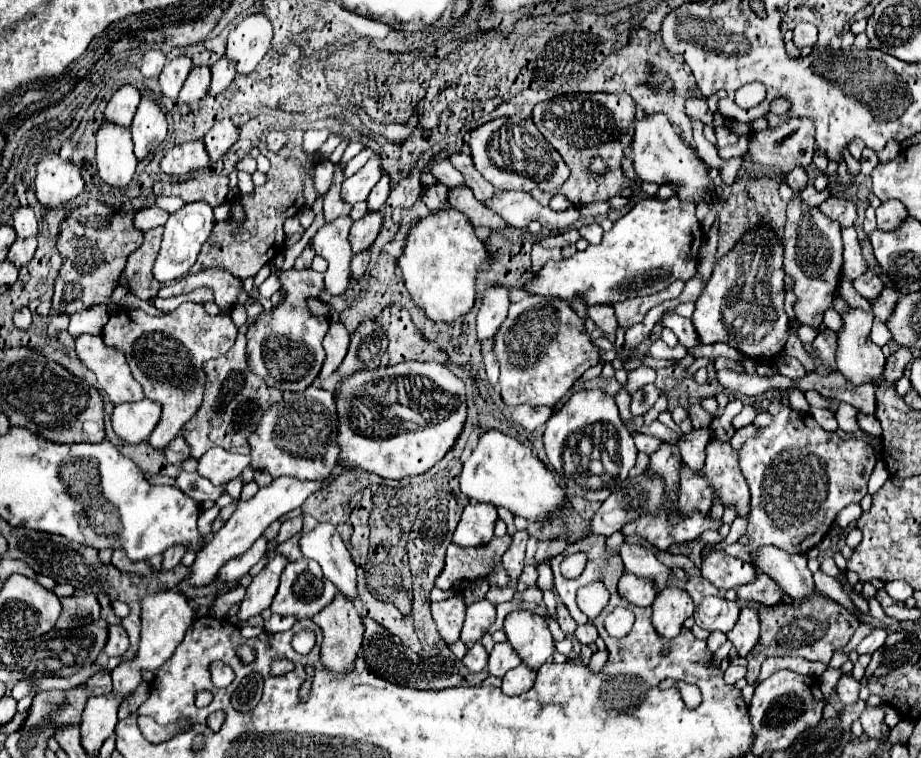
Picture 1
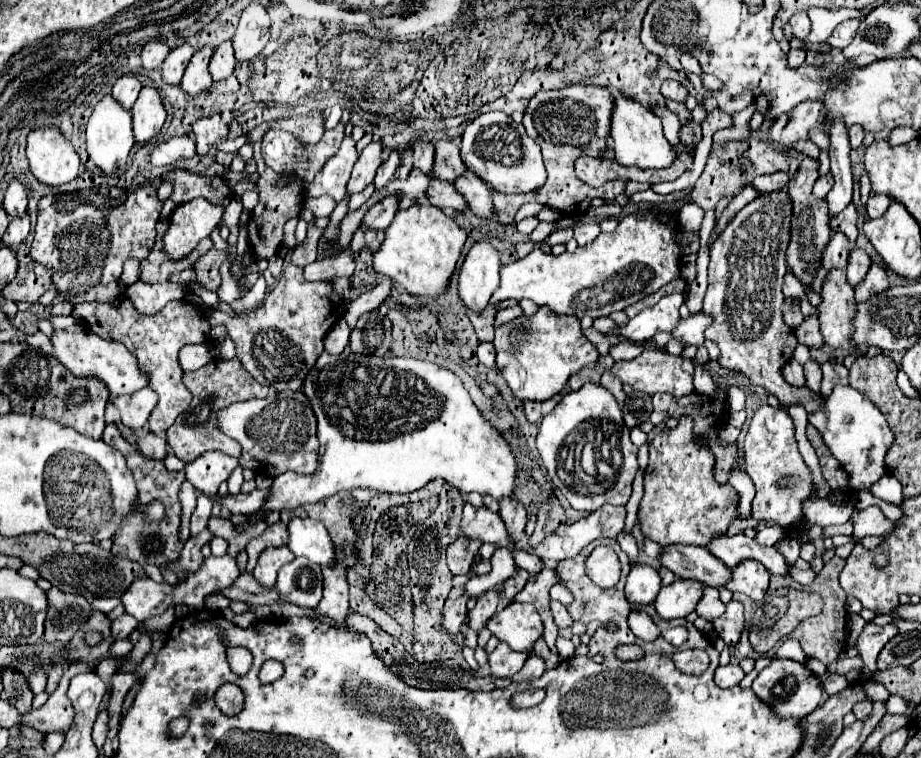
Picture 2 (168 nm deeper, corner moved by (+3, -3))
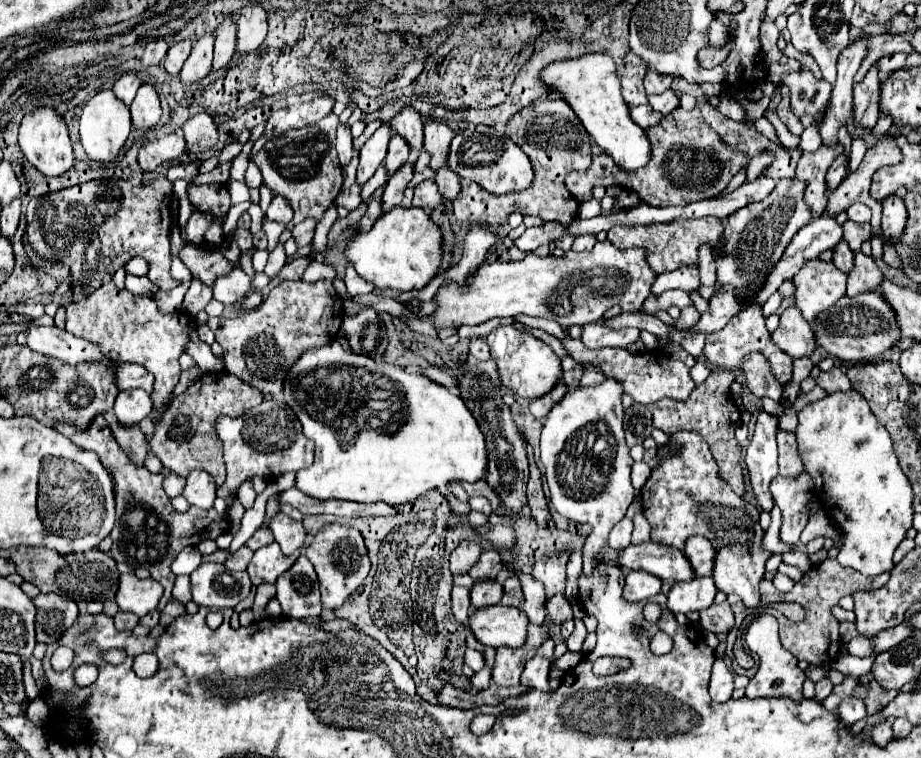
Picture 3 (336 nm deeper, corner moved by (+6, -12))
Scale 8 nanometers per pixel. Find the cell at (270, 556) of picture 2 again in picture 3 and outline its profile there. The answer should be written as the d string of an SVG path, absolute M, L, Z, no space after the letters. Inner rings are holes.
M272 543L266 545L262 549L258 549L248 565L248 575L252 579L254 585L260 583L274 583L284 571L288 571L294 561L298 559L300 553L292 553L292 555L284 555L280 551L280 545Z

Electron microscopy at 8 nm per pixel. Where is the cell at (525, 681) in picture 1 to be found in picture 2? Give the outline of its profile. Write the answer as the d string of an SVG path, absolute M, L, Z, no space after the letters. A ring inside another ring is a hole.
M531 654L523 666L523 670L519 674L513 676L513 682L533 682L537 678L541 678L545 672L545 660L537 654Z

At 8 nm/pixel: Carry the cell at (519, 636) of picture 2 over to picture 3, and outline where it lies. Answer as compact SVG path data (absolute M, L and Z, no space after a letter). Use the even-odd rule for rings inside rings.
M494 605L478 609L470 617L470 629L476 639L488 647L518 649L528 637L528 617L516 607Z

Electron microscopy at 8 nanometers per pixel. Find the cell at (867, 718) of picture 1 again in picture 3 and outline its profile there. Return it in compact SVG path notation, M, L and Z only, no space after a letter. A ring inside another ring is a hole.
M846 697L840 705L840 719L846 723L846 725L854 725L856 721L868 717L866 715L866 709L864 709L864 703L856 697Z

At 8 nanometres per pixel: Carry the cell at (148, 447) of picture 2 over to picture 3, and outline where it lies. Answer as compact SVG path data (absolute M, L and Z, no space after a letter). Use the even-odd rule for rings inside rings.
M114 423L110 425L116 441L120 443L122 451L132 459L132 463L136 463L138 467L144 467L144 459L150 451L150 445L148 445L148 439L146 435L140 431L140 427L136 429L124 429L122 425Z

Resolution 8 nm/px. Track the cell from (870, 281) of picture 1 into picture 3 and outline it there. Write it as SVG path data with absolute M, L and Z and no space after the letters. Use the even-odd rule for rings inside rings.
M840 241L840 245L836 245L834 249L834 265L846 275L854 267L854 253L848 249L848 245L844 245L844 241Z

